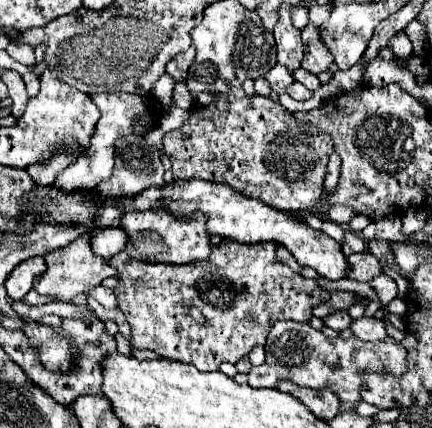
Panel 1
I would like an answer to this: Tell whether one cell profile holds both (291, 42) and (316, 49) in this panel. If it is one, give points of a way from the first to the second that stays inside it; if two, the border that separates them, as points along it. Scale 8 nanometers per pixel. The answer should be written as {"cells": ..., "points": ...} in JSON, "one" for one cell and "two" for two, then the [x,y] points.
{"cells":"two","points":[[300,29],[304,47],[304,55],[301,61],[301,67]]}

